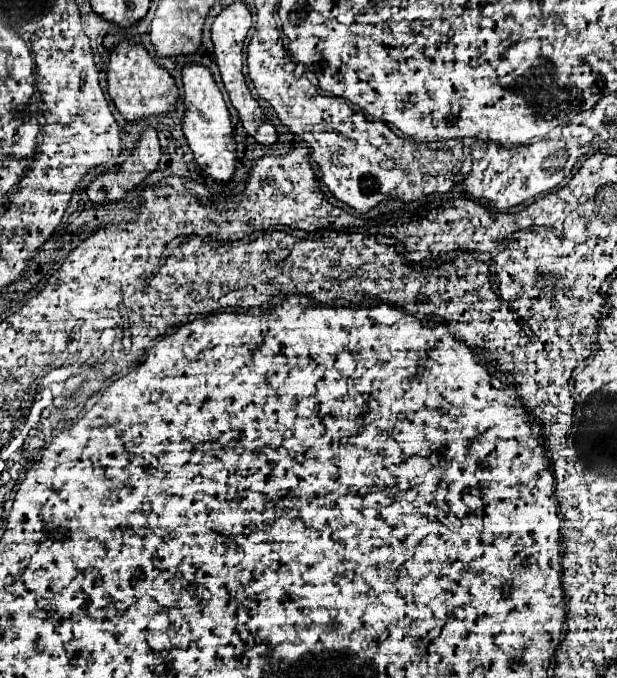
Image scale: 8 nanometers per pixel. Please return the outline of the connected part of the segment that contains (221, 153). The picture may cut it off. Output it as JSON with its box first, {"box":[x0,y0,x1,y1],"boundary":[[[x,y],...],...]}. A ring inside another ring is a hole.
{"box":[183,64,235,182],"boundary":[[[189,64],[183,68],[183,134],[189,142],[189,148],[195,156],[199,168],[217,182],[229,182],[235,170],[235,140],[233,140],[233,126],[229,118],[227,104],[211,70],[203,64]]]}

